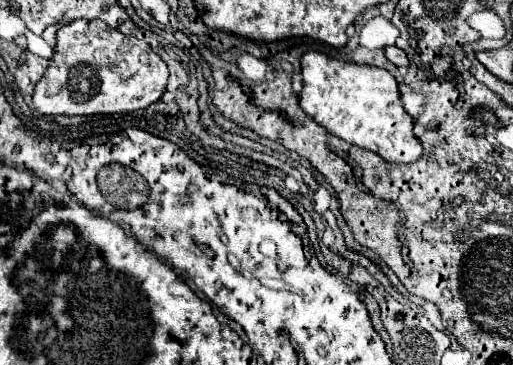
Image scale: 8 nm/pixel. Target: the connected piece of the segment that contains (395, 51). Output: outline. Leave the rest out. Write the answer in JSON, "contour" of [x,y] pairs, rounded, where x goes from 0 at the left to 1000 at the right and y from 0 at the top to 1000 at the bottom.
{"contour":[[[768,123],[756,129],[752,134],[752,156],[756,156],[756,167],[764,167],[776,184],[795,184],[795,156],[780,129],[768,129]]]}

